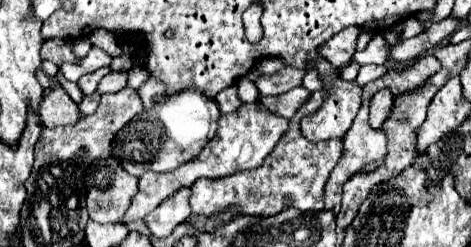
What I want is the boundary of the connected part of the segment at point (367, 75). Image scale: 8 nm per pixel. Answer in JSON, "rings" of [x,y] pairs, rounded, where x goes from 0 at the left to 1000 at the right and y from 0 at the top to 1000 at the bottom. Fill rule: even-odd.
{"rings":[[[790,259],[786,267],[769,267],[764,291],[760,291],[760,308],[756,308],[756,332],[764,348],[773,348],[773,340],[781,340],[790,324],[803,324],[815,300],[820,300],[820,275],[815,267],[790,267]]]}

